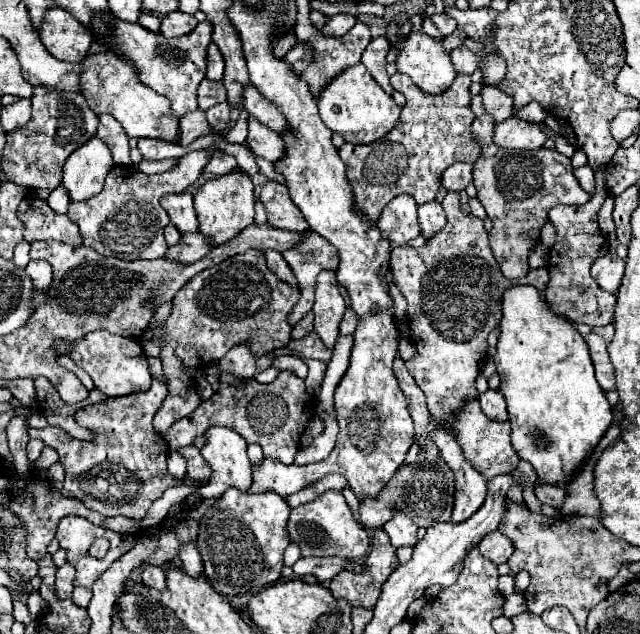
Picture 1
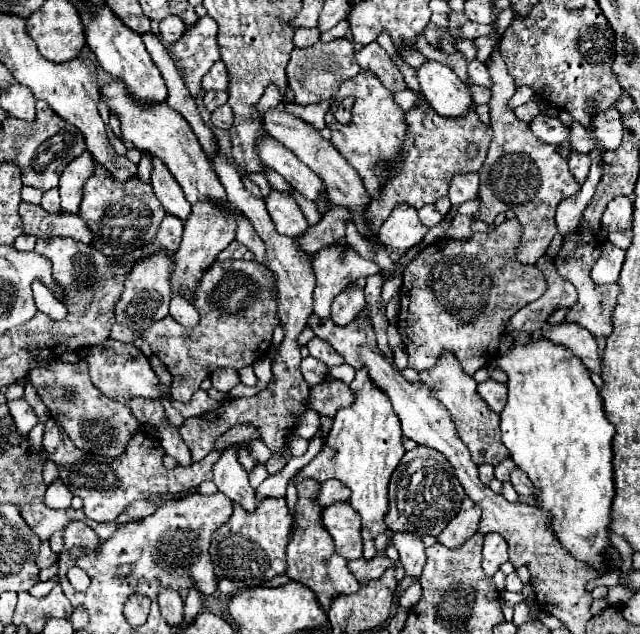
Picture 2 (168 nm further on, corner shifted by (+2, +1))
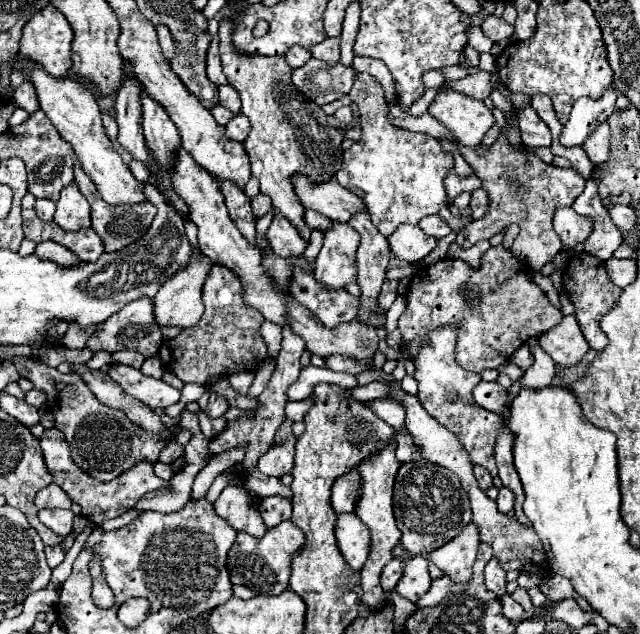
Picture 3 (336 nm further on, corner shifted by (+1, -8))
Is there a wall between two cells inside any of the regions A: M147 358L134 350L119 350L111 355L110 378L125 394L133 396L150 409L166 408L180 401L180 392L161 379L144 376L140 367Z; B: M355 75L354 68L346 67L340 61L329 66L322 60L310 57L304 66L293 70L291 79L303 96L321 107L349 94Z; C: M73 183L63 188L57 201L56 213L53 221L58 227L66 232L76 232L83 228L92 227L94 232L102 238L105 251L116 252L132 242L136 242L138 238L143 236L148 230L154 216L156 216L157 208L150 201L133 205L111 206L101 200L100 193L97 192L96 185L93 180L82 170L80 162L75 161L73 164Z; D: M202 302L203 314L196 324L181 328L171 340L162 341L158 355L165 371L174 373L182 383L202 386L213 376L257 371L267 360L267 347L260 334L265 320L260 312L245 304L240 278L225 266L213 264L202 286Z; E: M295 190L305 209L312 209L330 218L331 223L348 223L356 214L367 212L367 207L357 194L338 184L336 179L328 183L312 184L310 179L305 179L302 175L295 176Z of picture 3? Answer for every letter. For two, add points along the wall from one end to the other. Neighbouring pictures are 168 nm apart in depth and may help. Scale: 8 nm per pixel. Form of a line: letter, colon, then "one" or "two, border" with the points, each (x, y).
A: two, border (111, 363), (121, 363), (138, 369)
B: one
C: two, border (73, 183), (89, 203), (91, 226)
D: one
E: one

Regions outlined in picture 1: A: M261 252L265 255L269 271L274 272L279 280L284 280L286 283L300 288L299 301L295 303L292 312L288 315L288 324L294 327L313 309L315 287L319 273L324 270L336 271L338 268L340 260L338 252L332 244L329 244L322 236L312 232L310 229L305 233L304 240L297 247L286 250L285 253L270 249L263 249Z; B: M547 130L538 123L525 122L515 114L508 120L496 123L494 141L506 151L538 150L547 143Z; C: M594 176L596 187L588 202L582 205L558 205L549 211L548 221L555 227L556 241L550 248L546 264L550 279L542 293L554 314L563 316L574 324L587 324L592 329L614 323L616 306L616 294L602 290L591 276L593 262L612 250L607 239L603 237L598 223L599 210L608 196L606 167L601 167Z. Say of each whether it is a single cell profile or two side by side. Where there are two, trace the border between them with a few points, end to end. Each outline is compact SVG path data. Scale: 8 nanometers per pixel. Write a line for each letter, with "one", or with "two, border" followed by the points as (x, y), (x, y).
A: two, border (282, 253), (282, 258), (292, 272), (297, 285)
B: one
C: one

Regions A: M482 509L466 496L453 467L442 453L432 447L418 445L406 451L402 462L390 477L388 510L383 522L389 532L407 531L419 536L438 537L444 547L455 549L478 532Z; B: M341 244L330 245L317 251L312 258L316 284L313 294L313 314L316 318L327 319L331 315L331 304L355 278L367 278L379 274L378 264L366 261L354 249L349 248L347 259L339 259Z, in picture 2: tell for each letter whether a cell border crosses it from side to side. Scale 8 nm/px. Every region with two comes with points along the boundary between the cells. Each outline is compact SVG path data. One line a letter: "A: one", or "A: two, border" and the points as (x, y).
A: two, border (465, 495), (458, 511), (440, 531), (438, 536)
B: one

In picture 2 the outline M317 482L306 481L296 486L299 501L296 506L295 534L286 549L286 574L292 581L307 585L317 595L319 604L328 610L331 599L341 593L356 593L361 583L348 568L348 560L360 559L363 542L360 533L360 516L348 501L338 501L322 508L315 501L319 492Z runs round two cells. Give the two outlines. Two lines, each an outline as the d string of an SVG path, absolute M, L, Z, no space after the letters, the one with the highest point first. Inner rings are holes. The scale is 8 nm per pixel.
M312 481L298 483L296 486L299 493L295 514L297 526L286 549L286 574L292 581L303 583L314 591L319 604L324 607L324 611L327 611L333 597L341 593L356 593L362 584L352 575L348 568L348 560L337 554L333 538L322 525L320 519L322 507L315 501L319 486L320 484Z
M348 501L331 503L320 512L325 530L334 541L335 551L345 560L360 559L363 542L360 533L360 516Z

